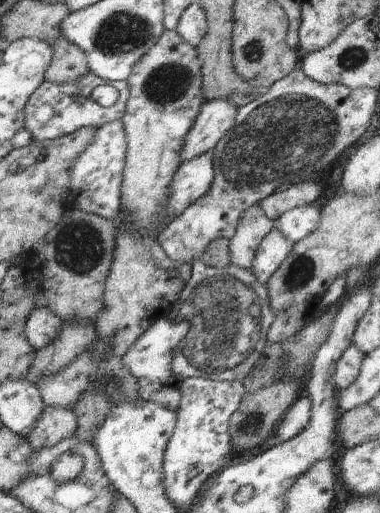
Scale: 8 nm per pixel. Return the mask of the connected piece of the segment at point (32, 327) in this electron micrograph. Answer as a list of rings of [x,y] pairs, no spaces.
[[[35,307],[25,327],[30,345],[36,350],[50,345],[60,335],[60,325],[62,325],[62,320],[54,315],[53,311]]]

